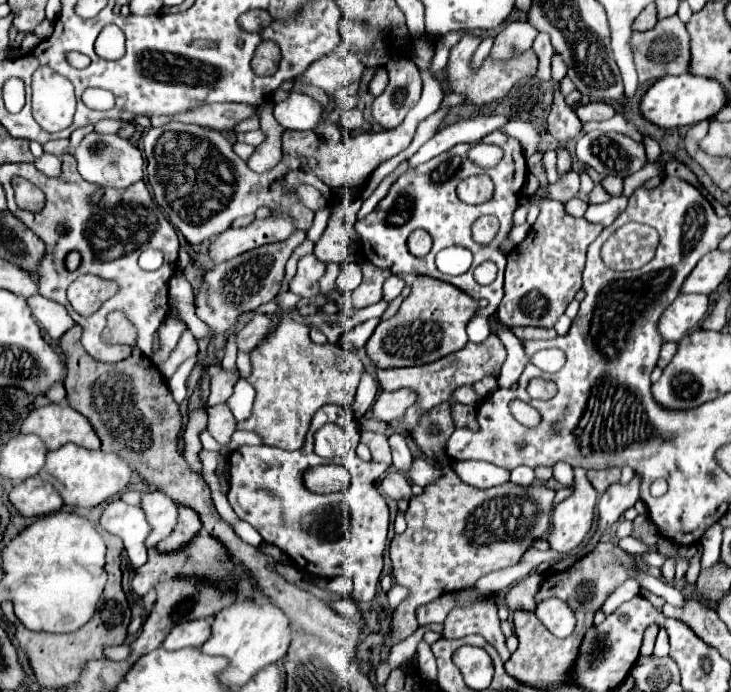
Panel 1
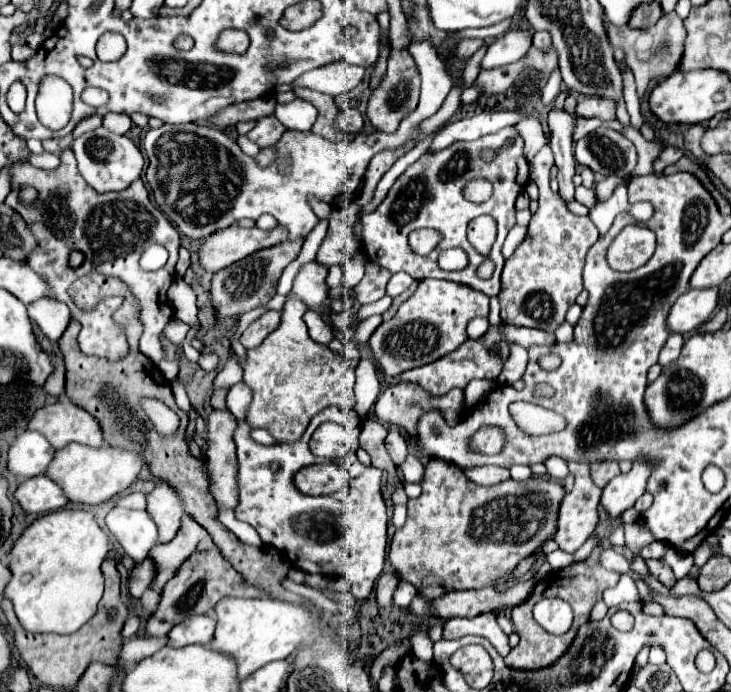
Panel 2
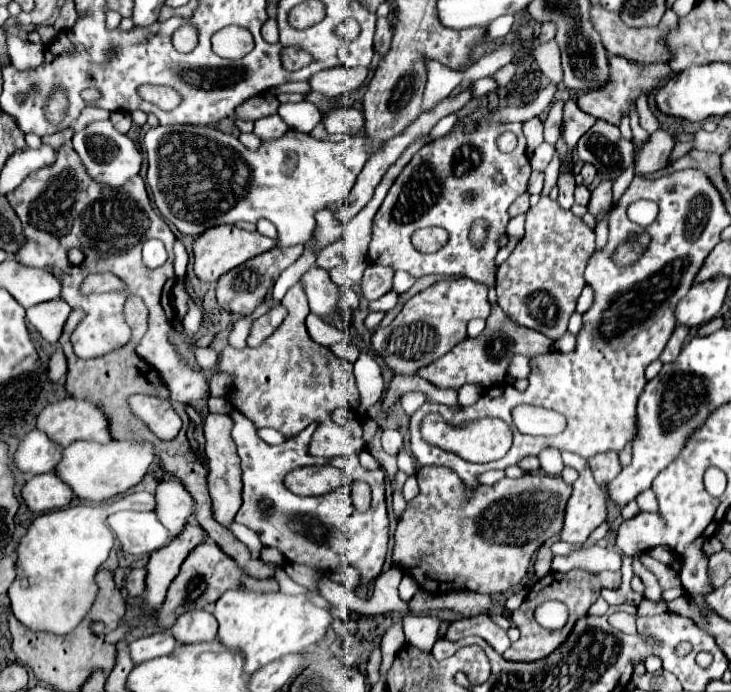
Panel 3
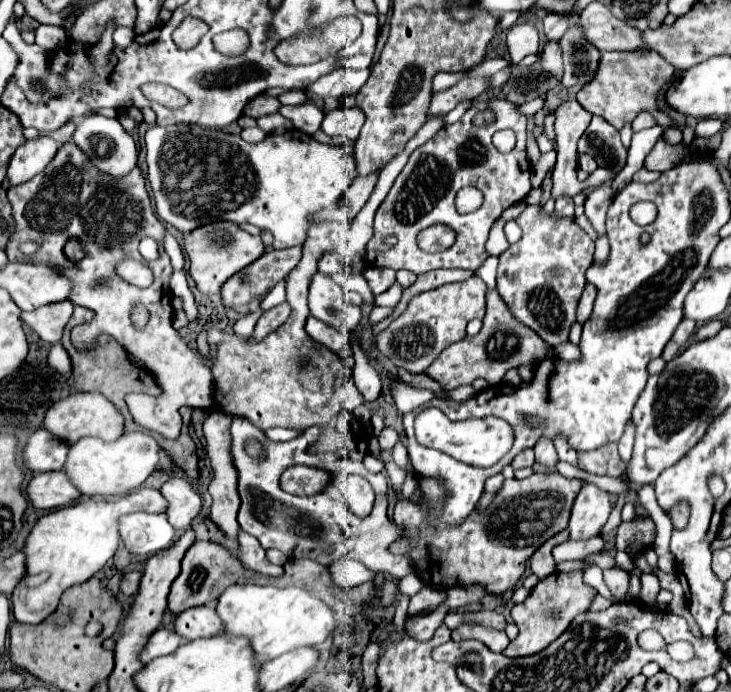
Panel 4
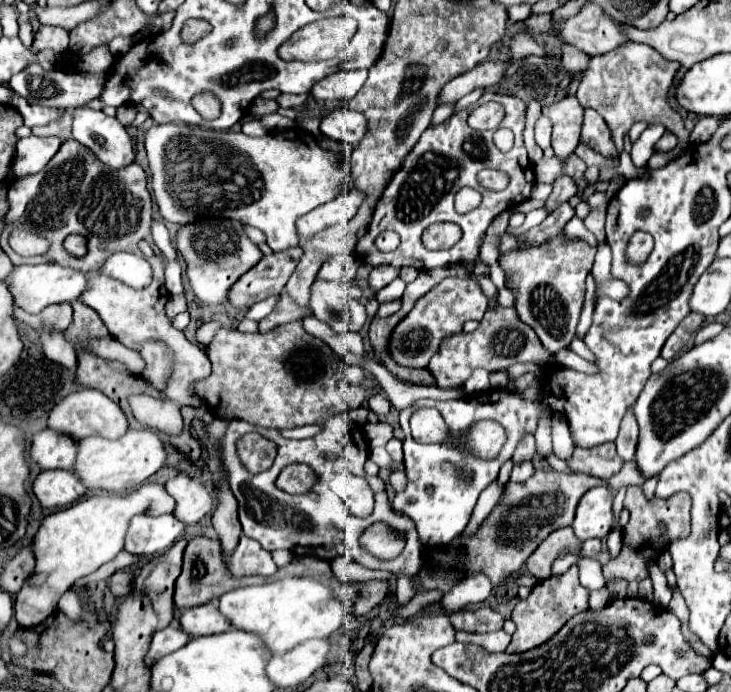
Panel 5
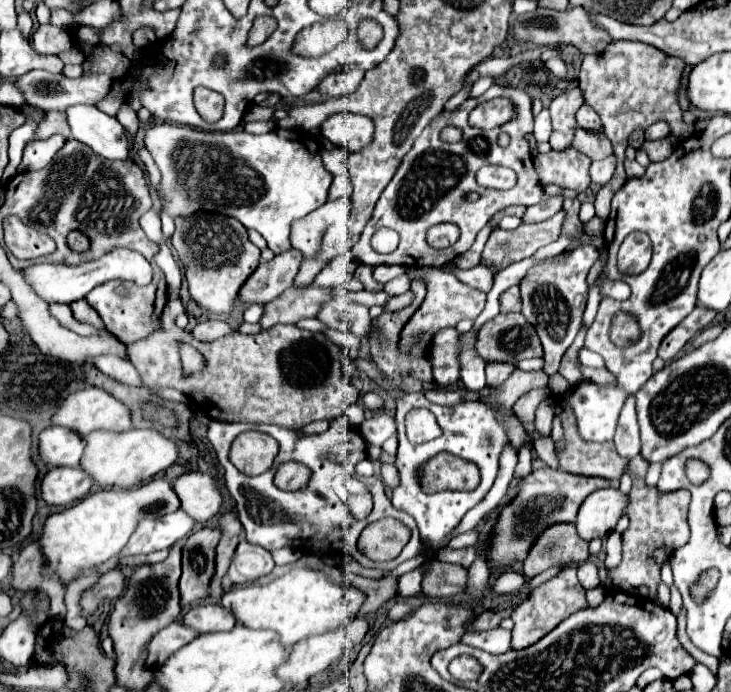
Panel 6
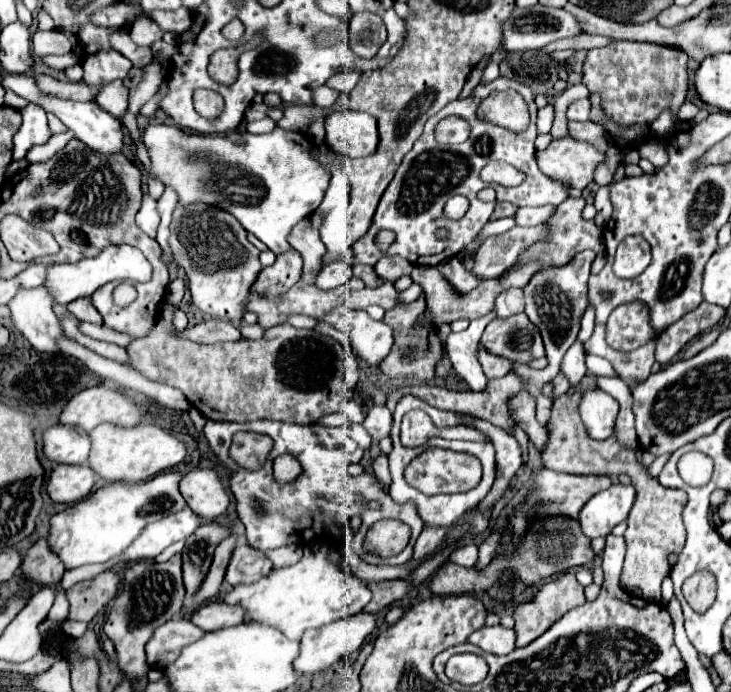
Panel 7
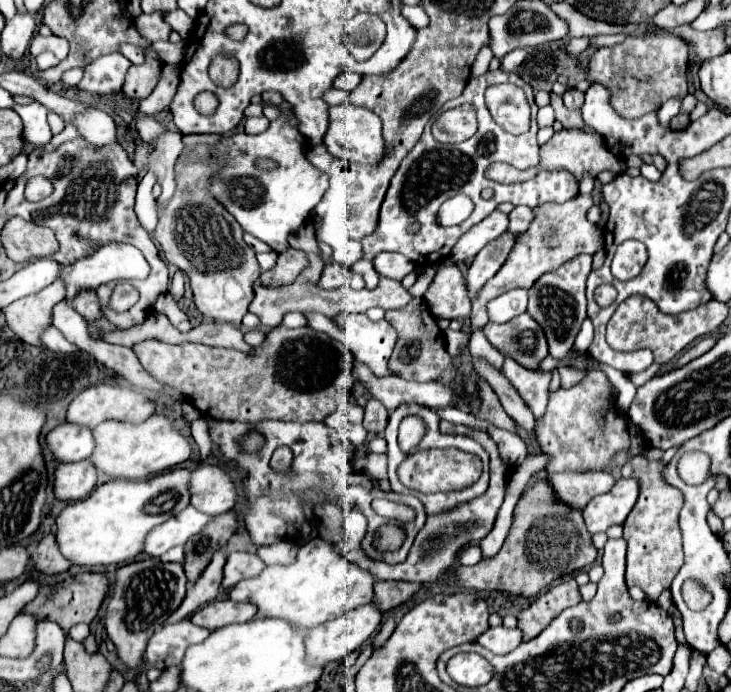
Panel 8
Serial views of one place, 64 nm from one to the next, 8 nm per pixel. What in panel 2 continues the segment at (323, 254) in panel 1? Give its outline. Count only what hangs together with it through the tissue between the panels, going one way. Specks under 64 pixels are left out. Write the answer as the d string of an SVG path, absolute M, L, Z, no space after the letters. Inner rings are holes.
M352 202L334 206L328 234L316 256L318 264L330 268L334 264L344 264L352 256L352 252L356 248L354 240L352 240L352 226L354 226L356 218L358 218L358 210Z

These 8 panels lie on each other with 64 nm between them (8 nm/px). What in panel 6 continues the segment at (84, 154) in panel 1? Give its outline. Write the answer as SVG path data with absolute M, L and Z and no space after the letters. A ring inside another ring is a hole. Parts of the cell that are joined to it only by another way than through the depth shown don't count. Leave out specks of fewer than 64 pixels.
M76 104L64 110L72 136L108 160L128 158L128 140L122 124L96 106Z

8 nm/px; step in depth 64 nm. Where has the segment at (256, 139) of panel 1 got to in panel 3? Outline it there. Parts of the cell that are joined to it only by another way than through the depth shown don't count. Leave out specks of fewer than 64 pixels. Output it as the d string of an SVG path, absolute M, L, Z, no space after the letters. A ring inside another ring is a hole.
M274 114L256 120L254 132L260 136L260 140L274 140L284 136L284 132L288 132L288 124L284 124L284 120L278 114Z

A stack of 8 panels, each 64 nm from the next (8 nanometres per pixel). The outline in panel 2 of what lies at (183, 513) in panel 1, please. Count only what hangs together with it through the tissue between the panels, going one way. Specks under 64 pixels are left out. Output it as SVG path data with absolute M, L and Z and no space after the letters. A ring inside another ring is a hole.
M184 516L180 532L174 536L174 540L160 544L152 548L150 556L156 564L156 574L152 580L152 590L160 596L166 582L178 572L182 562L198 548L198 544L206 538L206 530L200 528L190 516Z

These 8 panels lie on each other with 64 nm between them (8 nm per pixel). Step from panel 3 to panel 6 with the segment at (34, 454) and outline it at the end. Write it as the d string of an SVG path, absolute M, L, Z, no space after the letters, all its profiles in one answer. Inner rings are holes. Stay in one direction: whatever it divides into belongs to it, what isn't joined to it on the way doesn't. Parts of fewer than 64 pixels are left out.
M50 426L40 432L40 458L48 466L80 466L86 440L64 426Z

